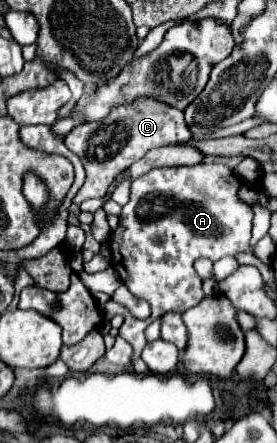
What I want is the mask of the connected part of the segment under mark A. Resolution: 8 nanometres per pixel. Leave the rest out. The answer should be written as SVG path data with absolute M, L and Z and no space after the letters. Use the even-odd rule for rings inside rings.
M200 162L196 166L170 166L170 168L154 168L148 174L136 178L130 188L130 202L122 208L120 224L112 234L110 240L110 264L118 272L120 280L128 286L130 294L138 300L146 300L152 308L152 314L146 320L138 320L129 310L121 304L109 300L100 305L105 321L120 315L124 317L124 324L120 328L120 336L134 348L136 362L142 354L142 348L146 344L144 328L158 320L164 312L184 312L192 306L196 306L204 292L200 288L200 276L194 270L194 260L208 258L212 262L224 258L224 256L238 256L240 252L250 250L250 238L252 238L252 208L240 200L238 196L240 180L234 176L234 172L224 164L206 164Z

